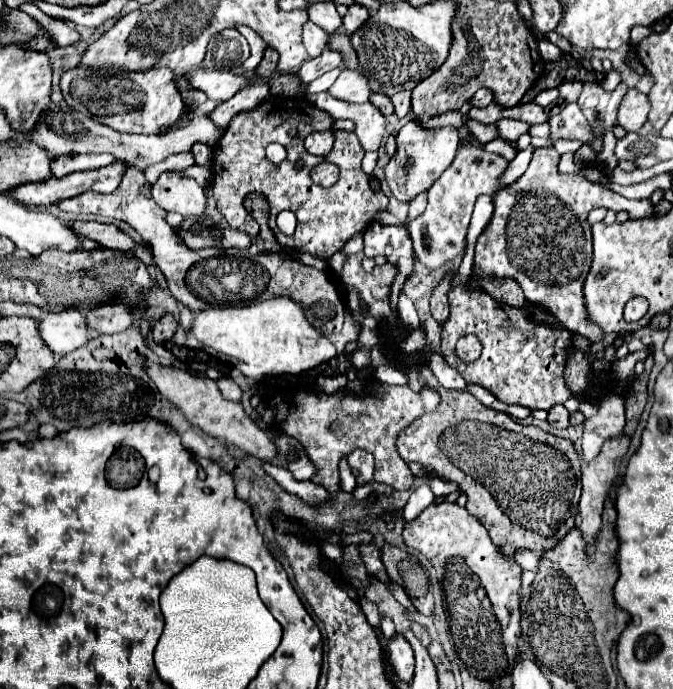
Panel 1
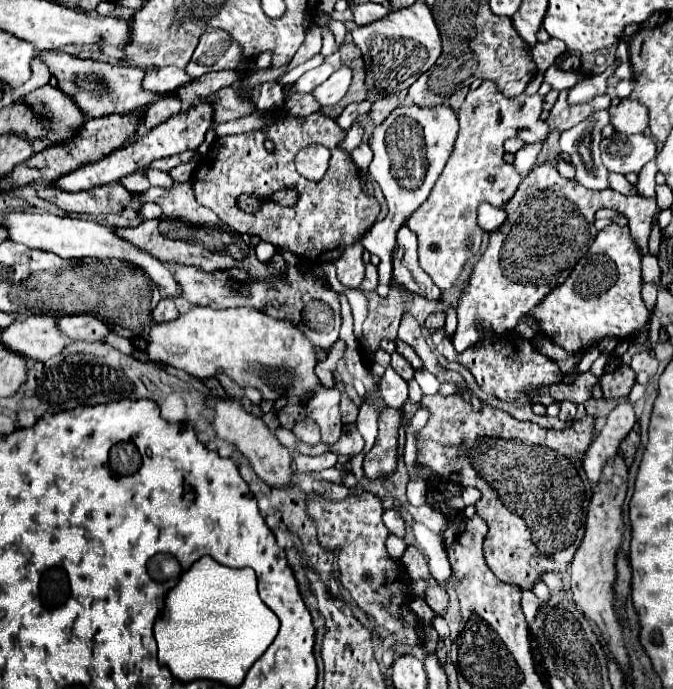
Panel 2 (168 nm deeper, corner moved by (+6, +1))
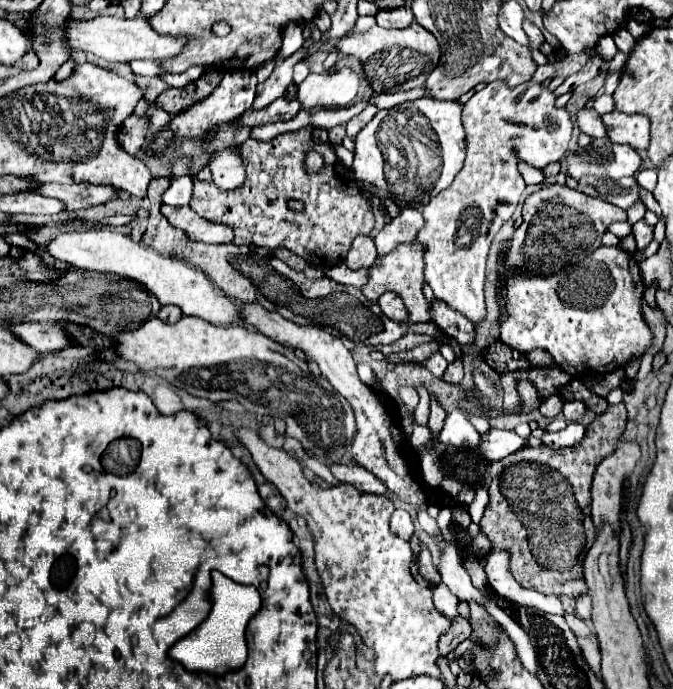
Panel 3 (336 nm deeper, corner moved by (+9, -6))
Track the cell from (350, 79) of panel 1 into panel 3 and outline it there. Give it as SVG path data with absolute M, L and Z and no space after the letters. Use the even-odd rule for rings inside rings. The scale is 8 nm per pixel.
M340 68L332 74L314 74L310 72L302 84L298 84L298 100L304 108L340 108L340 106L350 106L352 100L356 98L358 92L358 74L352 72L350 68Z

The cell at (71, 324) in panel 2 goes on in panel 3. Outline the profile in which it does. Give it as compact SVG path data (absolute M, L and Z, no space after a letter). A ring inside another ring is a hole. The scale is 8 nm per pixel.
M20 322L20 324L10 324L8 330L34 348L36 352L54 352L64 346L72 346L72 342L66 338L64 330L56 322Z

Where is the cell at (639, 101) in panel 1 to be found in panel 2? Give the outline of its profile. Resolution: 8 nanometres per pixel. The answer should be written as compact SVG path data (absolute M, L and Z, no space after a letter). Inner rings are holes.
M621 99L617 107L611 107L611 123L623 135L643 133L647 129L647 107L635 99Z

